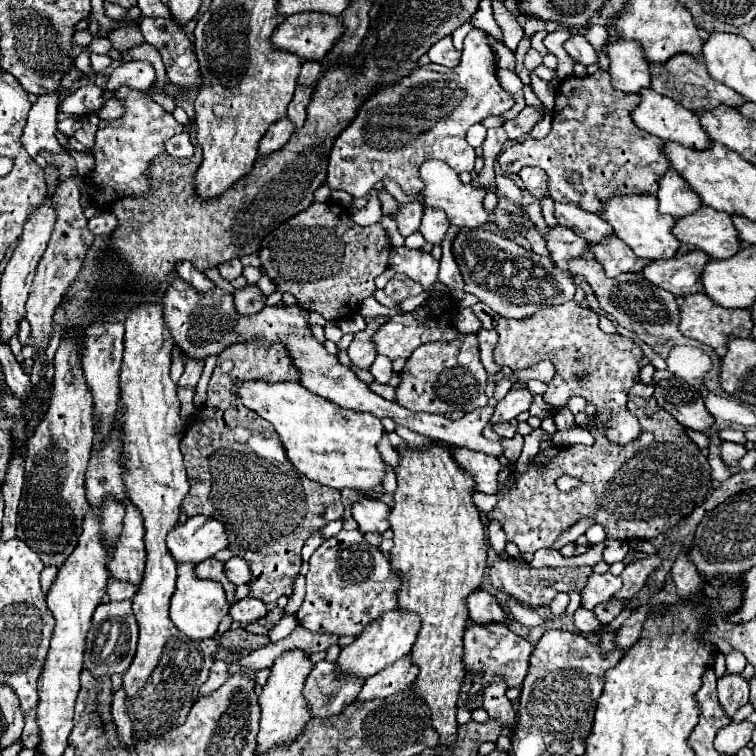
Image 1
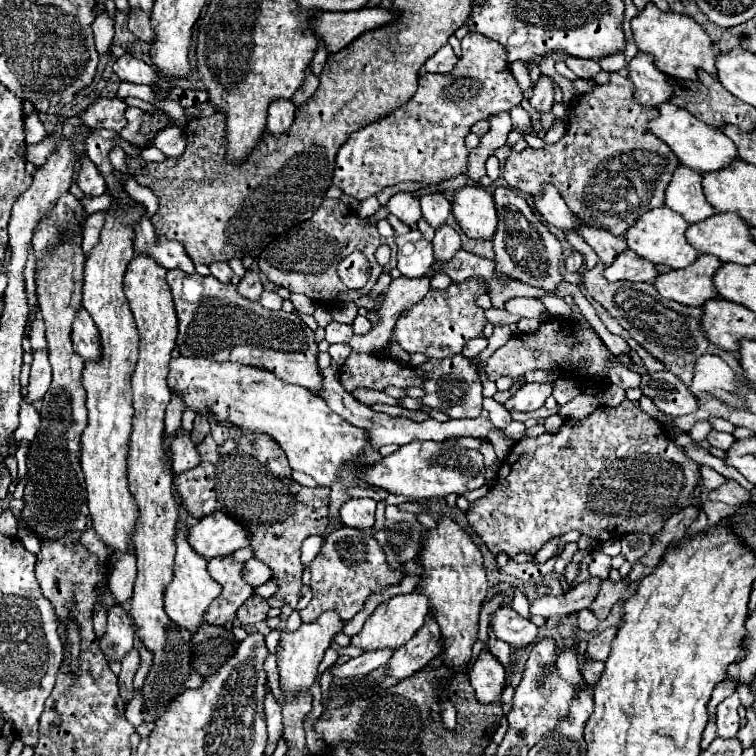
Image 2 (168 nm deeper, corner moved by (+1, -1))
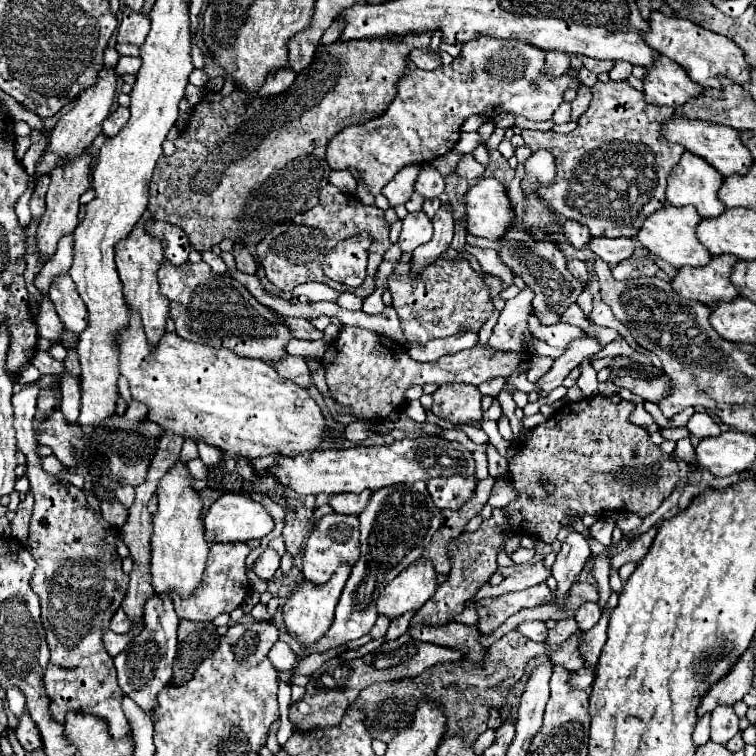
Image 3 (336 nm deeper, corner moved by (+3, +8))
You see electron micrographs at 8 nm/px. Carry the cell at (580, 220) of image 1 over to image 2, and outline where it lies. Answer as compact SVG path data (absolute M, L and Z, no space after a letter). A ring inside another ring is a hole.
M581 226L579 236L585 238L585 242L595 250L595 254L601 258L601 262L605 266L613 264L613 260L627 250L625 238L617 238L607 230L599 230L599 228L589 228L589 226Z

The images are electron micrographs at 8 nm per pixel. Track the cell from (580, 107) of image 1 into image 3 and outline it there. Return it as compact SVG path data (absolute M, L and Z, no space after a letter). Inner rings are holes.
M597 81L595 87L593 87L591 105L589 105L589 109L579 117L575 131L571 131L571 133L567 133L567 135L561 135L561 133L555 133L555 131L545 131L545 133L541 133L541 131L523 131L523 133L521 133L525 145L527 145L533 153L539 151L539 149L547 149L547 151L553 153L553 157L555 157L555 167L557 167L555 181L553 181L551 185L539 187L539 197L541 197L553 211L557 211L559 215L563 215L563 217L567 217L567 219L575 219L575 221L587 225L593 237L635 237L637 231L639 231L639 227L643 225L643 219L647 219L647 215L655 213L659 207L665 205L665 181L667 181L671 169L677 165L679 157L681 157L683 151L685 151L685 147L673 145L673 143L669 143L667 139L663 139L663 135L661 135L661 123L663 123L665 119L669 119L673 113L675 113L675 109L671 109L671 107L661 107L661 105L651 105L651 103L647 103L647 101L643 99L643 93L637 91L637 89L633 89L627 81L607 81L607 83Z

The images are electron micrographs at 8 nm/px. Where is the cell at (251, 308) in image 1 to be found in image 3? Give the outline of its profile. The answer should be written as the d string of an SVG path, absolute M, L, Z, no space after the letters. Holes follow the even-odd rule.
M235 245L233 257L235 257L235 261L237 261L237 269L239 269L241 273L255 275L257 265L255 265L255 259L253 259L253 255L249 253L249 249L247 249L247 247L243 247L243 245Z

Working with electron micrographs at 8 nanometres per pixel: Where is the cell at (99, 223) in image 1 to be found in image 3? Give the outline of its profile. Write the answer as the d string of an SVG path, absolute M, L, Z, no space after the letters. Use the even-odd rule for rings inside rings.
M149 221L145 225L145 229L149 231L149 235L155 235L161 239L167 261L171 261L175 265L183 265L187 261L191 245L181 227L169 225L165 221Z

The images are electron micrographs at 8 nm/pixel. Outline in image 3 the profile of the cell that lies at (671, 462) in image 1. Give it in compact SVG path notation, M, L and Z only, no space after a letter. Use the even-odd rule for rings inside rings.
M619 395L613 397L585 397L577 403L565 401L557 413L553 413L547 421L537 425L525 435L525 441L515 445L515 455L509 461L509 473L517 499L501 509L493 509L493 515L481 523L481 527L473 533L461 533L451 545L449 555L453 561L451 573L447 575L445 583L441 583L435 591L435 595L413 615L411 625L447 625L453 621L455 615L459 615L469 599L479 591L479 587L489 581L491 567L497 565L497 553L503 549L505 539L513 535L531 535L535 541L541 541L545 545L551 545L557 539L557 533L561 527L569 525L569 513L593 515L593 517L605 517L607 513L615 511L629 511L639 517L651 515L663 499L667 499L673 489L679 483L679 467L673 455L663 453L659 445L651 443L647 439L647 431L635 423L629 421L629 415L633 413L635 403L621 399ZM543 481L551 483L555 487L553 493L547 493L543 487Z

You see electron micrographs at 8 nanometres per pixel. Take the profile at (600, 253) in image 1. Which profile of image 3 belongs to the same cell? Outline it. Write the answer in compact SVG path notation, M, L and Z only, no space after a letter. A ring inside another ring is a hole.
M629 257L615 267L611 267L611 273L615 279L637 279L637 277L651 277L659 271L653 259L649 257Z

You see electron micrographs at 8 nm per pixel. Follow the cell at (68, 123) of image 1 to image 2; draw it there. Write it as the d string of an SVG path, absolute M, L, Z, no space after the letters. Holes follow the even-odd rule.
M81 158L81 170L77 174L77 186L87 194L87 196L101 196L105 194L105 180L93 166L89 158Z

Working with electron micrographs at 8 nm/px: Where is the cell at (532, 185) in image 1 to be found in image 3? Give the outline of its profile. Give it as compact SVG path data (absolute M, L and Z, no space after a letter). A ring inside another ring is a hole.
M565 219L565 221L561 223L561 227L563 227L563 235L565 235L565 239L567 239L575 249L585 247L585 245L589 243L589 239L591 239L587 227L583 227L579 221Z

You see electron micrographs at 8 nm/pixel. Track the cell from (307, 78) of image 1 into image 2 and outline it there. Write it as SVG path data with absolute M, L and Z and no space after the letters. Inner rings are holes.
M321 42L321 44L317 46L315 58L313 58L313 62L311 62L311 68L313 68L313 74L315 74L315 76L319 76L319 74L321 74L321 70L323 70L323 66L325 66L325 60L327 60L327 56L329 56L329 52L327 52L325 44Z

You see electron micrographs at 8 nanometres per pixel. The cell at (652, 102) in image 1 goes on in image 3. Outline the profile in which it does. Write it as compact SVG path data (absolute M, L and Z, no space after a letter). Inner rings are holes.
M673 115L671 119L667 119L663 125L663 137L671 143L679 143L683 145L687 151L695 153L697 157L705 159L707 163L711 163L723 177L733 175L733 173L747 173L747 169L751 167L753 159L751 153L747 151L747 147L741 143L739 133L733 127L727 125L715 125L715 123L705 123L699 119L687 119L683 115Z

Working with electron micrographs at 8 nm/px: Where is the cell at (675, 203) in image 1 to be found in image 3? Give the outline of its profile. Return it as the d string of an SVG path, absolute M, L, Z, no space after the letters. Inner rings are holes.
M685 151L667 179L667 201L675 207L691 205L701 217L717 217L725 209L717 191L723 175L707 161Z

